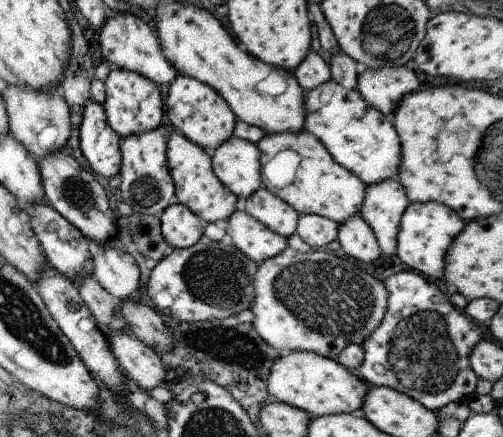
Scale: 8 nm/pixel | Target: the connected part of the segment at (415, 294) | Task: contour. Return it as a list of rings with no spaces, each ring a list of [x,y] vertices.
[[[405,268],[383,281],[388,290],[388,307],[381,324],[361,345],[364,359],[356,370],[358,376],[371,387],[389,387],[418,400],[425,408],[438,411],[451,403],[469,402],[475,396],[479,377],[470,365],[473,348],[483,339],[481,328],[455,307],[433,280]]]

